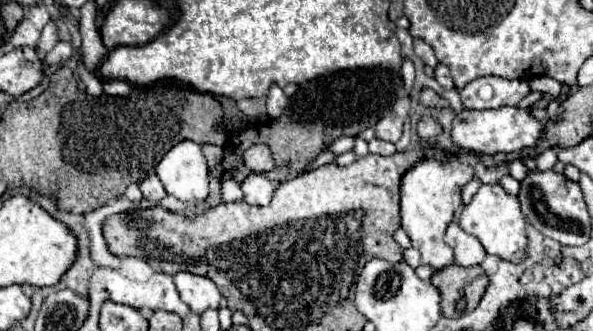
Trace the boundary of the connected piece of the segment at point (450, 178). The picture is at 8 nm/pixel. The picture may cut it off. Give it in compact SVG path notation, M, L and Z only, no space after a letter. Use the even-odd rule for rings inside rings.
M449 157L447 163L435 159L421 159L413 169L409 169L401 183L401 227L411 239L411 245L421 253L421 265L429 265L435 271L451 265L453 249L443 241L443 233L453 219L453 213L461 207L459 189L473 179L473 167Z

